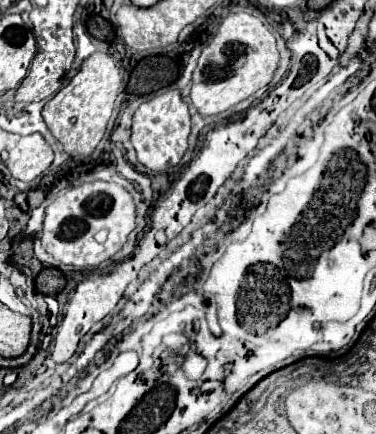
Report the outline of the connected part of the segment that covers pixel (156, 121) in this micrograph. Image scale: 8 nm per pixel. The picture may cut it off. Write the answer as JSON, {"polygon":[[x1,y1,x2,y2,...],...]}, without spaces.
{"polygon":[[162,88,146,97,146,101,140,103,140,107,134,111,130,141,136,149,138,161,146,165,150,171,166,171,168,167,178,165,188,149,188,135,190,135,190,113,182,101,180,89]]}

